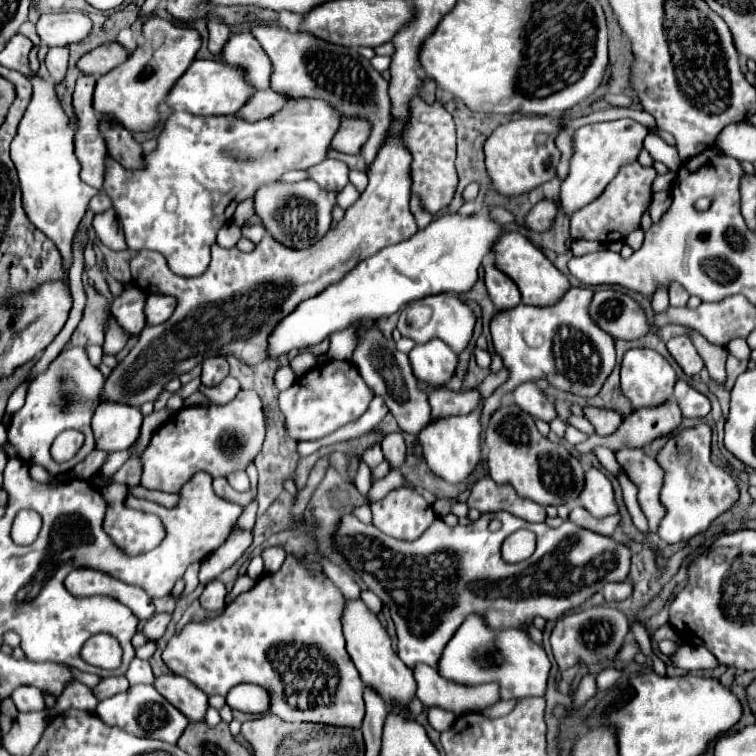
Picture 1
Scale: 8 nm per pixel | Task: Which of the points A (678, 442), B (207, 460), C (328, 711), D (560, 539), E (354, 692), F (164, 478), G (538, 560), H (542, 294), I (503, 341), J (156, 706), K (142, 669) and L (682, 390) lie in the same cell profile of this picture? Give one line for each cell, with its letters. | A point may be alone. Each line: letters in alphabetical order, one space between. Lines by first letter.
A
B F
C E
D G
H
I
J
K
L

